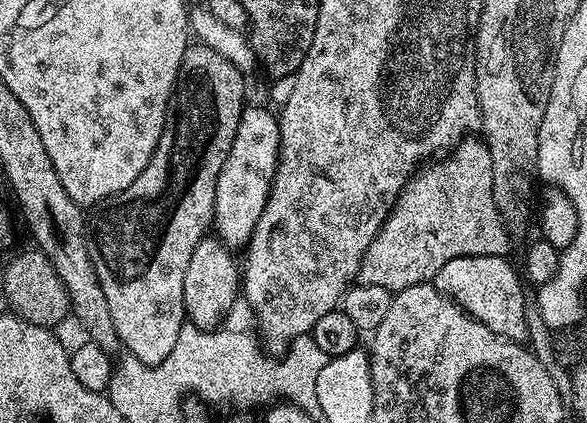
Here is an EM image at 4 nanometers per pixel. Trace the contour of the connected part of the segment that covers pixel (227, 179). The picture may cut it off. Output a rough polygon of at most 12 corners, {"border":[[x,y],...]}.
{"border":[[244,108],[217,179],[214,232],[250,241],[279,165],[279,119]]}

